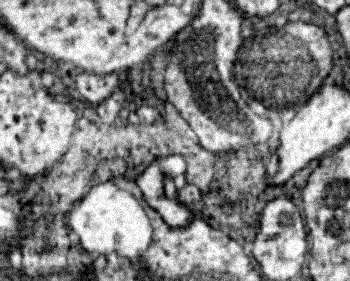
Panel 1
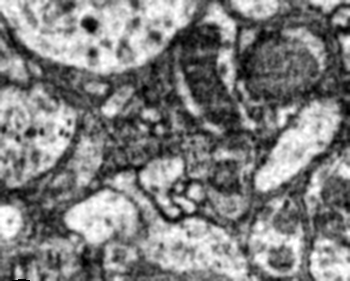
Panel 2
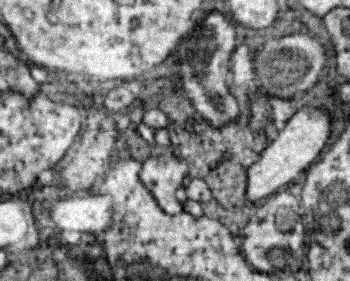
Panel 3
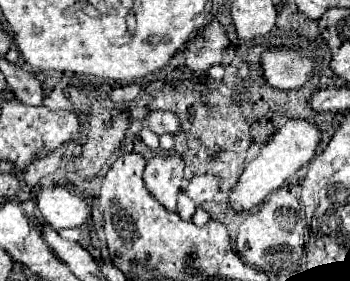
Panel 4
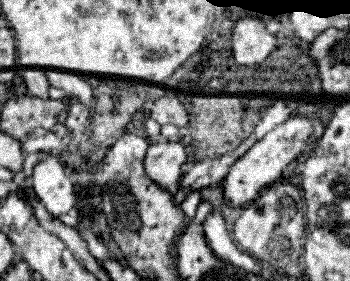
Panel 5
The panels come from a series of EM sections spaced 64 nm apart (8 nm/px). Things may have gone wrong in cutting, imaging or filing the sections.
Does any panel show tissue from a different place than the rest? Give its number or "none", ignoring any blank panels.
none

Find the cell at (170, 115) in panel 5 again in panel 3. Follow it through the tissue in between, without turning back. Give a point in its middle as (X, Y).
(154, 118)

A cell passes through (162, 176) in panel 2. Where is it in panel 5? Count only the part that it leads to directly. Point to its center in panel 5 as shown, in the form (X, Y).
(164, 159)

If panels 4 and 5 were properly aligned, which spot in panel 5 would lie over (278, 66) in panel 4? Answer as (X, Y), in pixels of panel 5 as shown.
(277, 82)

